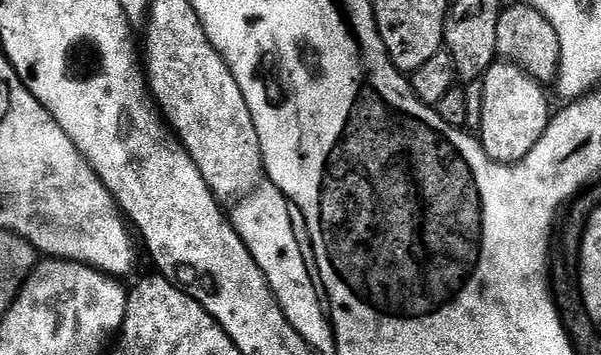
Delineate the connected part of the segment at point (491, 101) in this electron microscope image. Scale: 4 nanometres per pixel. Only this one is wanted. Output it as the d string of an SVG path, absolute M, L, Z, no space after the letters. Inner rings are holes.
M525 75L520 78L518 85L505 85L500 89L493 85L481 97L481 133L479 140L485 153L491 160L498 161L501 165L515 165L522 161L539 143L545 134L545 129L551 120L549 105L540 93L538 82Z

